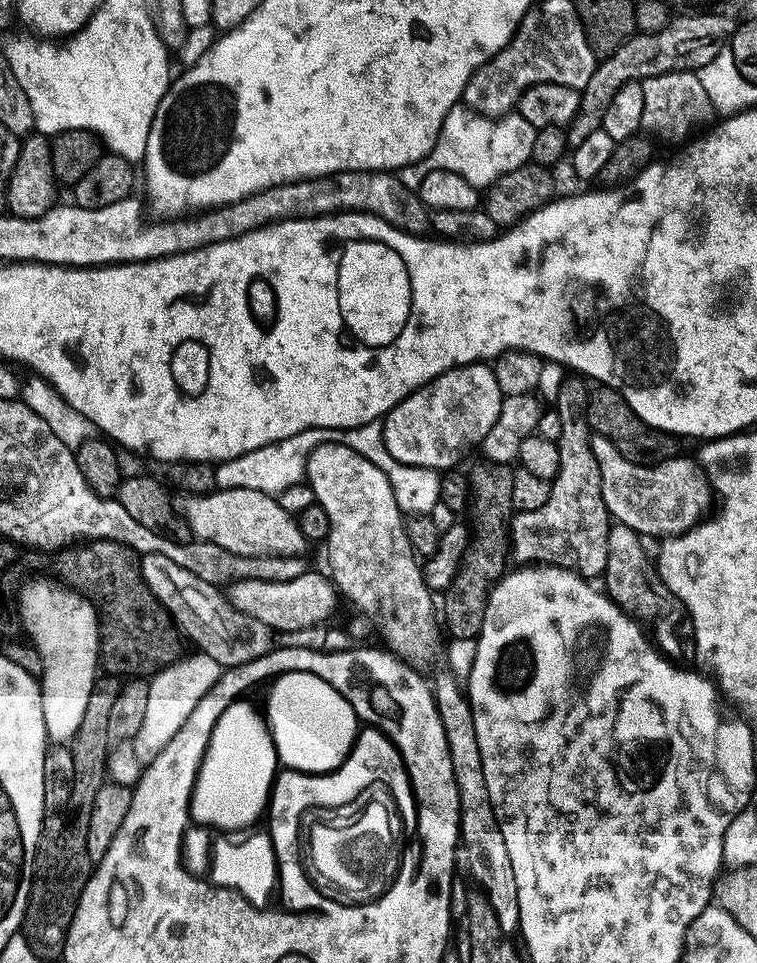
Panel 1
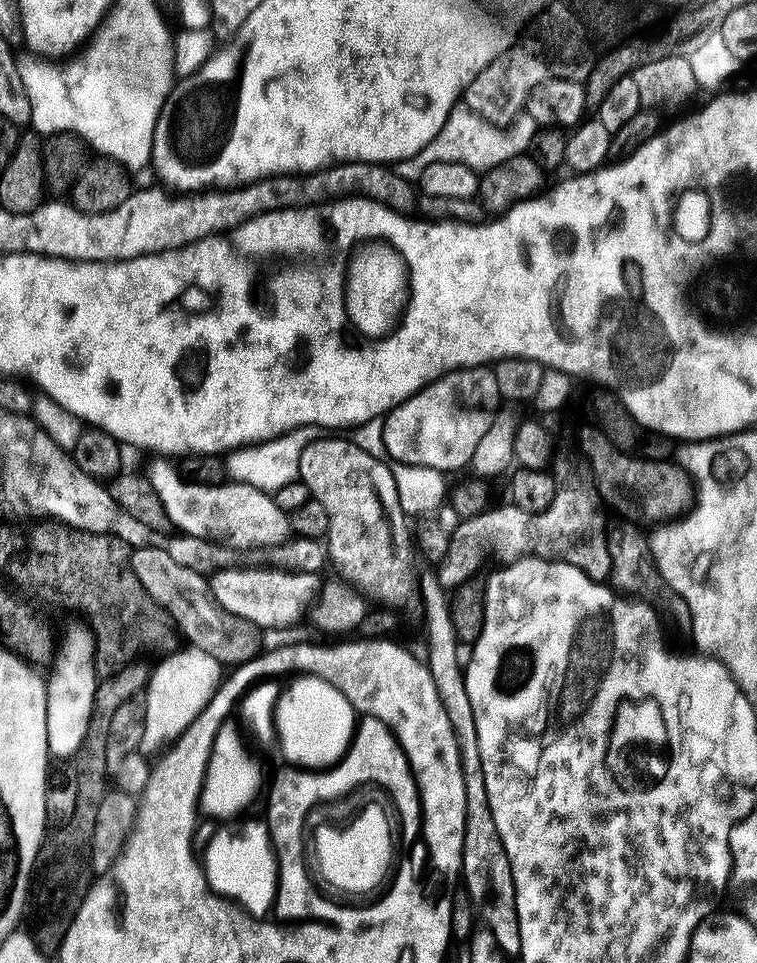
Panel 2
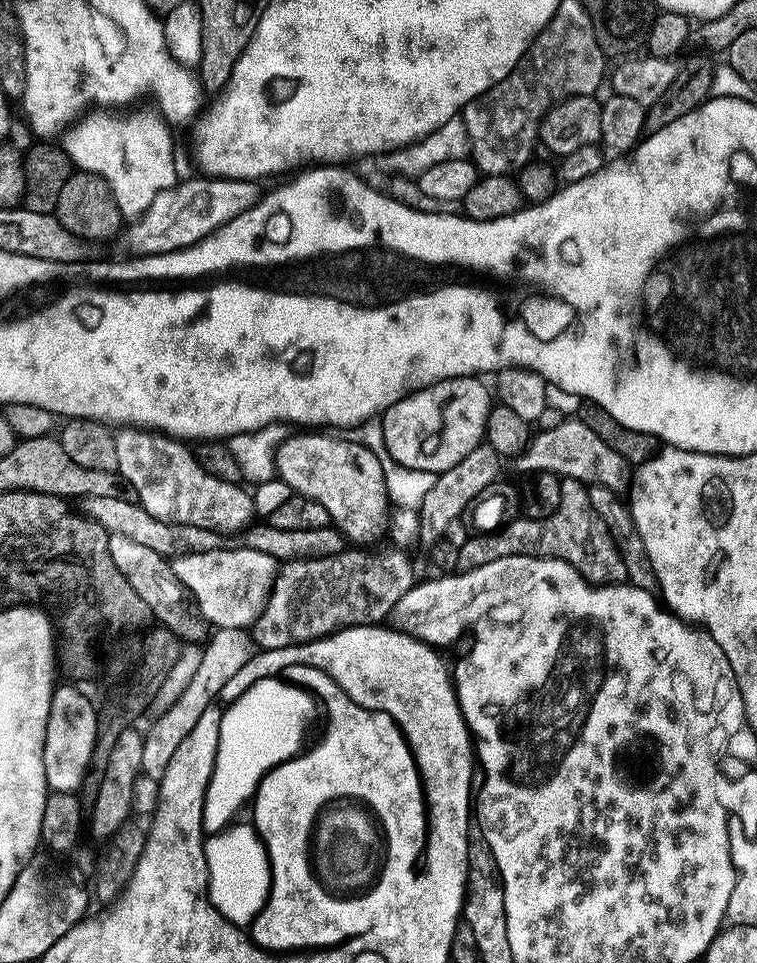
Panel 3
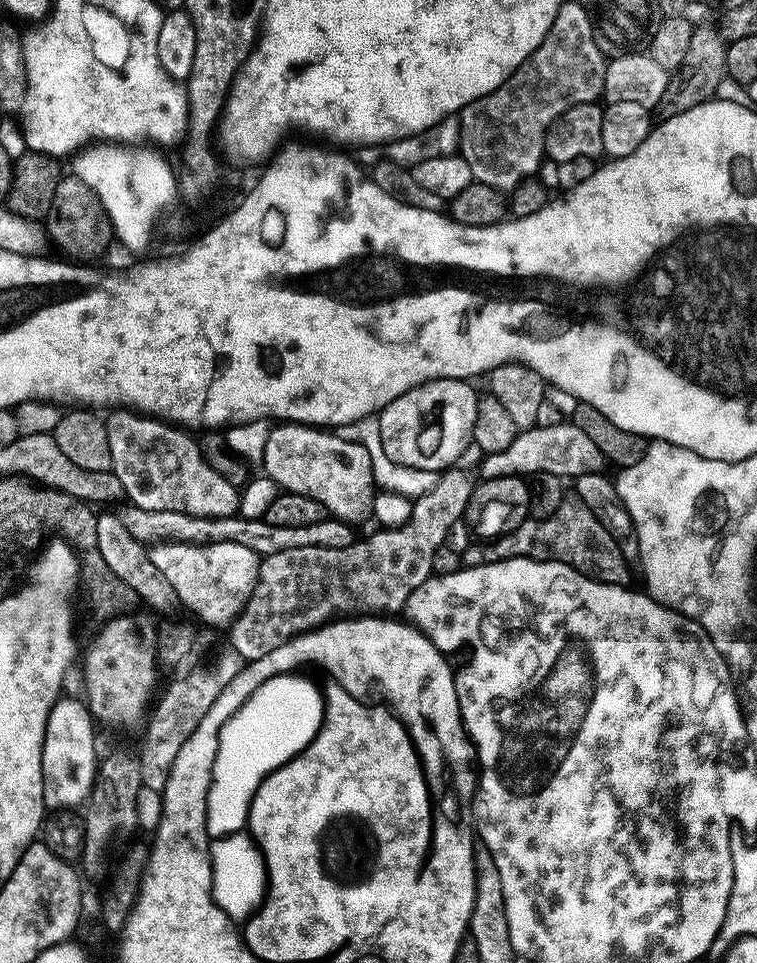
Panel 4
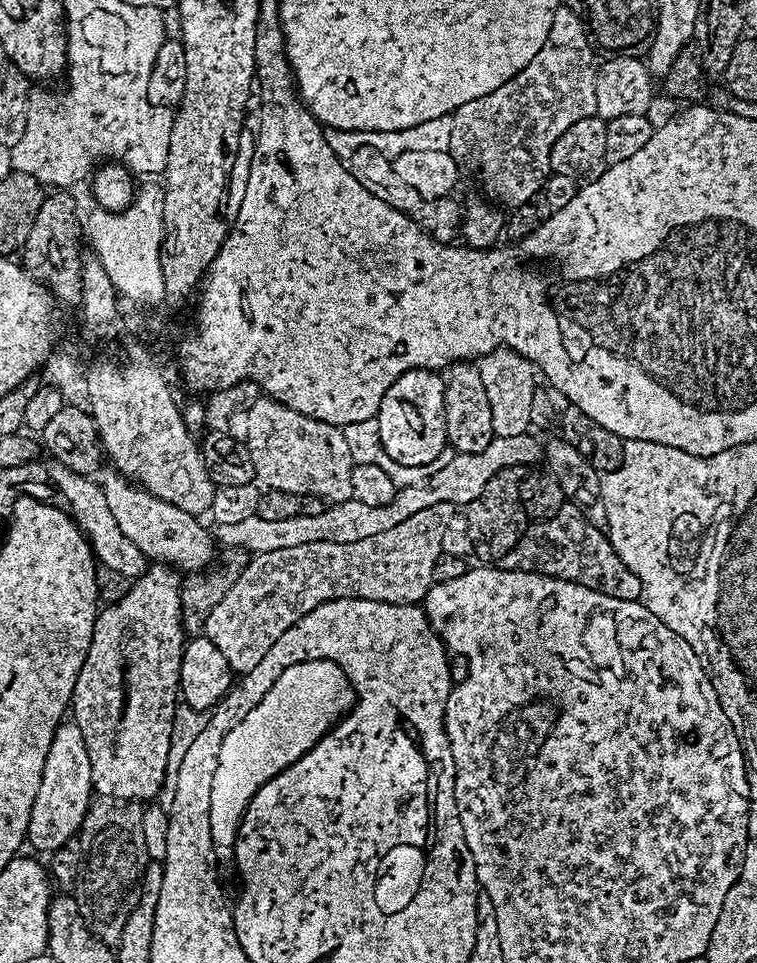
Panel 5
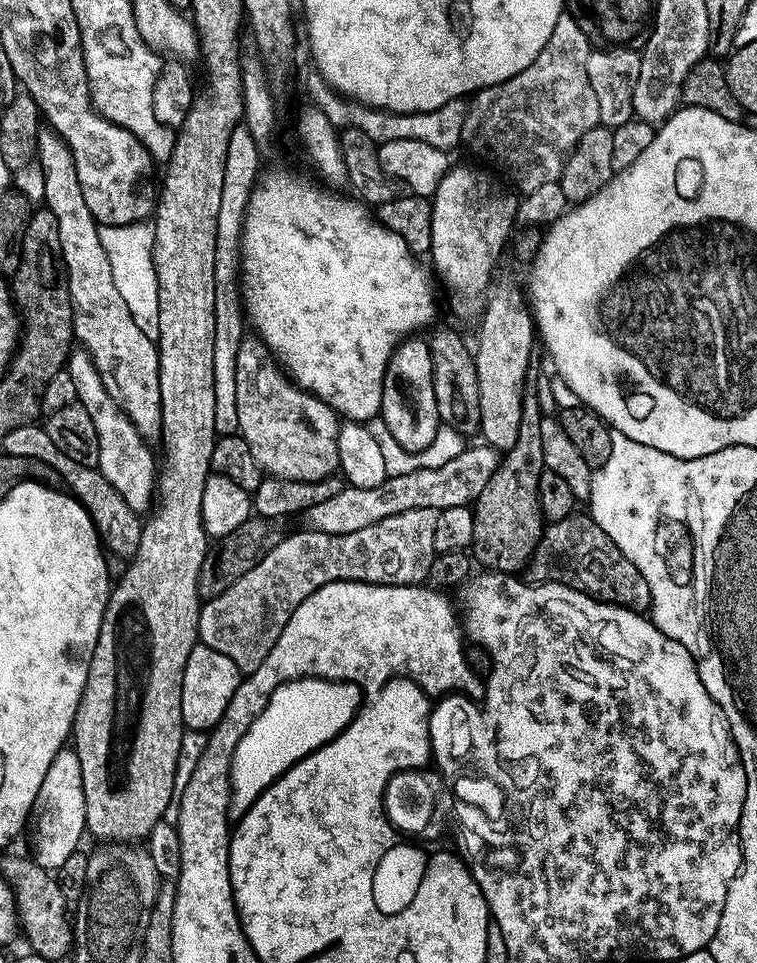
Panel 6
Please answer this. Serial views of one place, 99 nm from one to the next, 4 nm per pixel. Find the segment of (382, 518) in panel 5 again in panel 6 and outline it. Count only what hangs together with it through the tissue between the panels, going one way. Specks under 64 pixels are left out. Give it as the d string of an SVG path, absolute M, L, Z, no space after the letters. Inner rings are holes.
M487 446L480 448L465 447L458 458L450 458L446 466L437 468L419 468L417 472L407 472L401 476L388 476L387 480L374 489L356 489L346 486L334 498L326 498L326 502L318 502L318 506L310 506L308 512L303 513L302 520L305 520L307 527L317 534L354 534L354 530L362 530L382 518L390 518L394 514L402 514L406 510L415 508L453 508L454 506L471 505L482 494L486 482L494 474L494 470L499 466L502 456L497 449Z

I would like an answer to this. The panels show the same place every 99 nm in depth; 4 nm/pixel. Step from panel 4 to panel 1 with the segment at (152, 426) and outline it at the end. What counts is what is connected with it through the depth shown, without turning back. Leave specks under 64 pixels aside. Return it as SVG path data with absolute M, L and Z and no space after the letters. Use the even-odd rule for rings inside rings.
M226 490L209 492L207 496L189 499L186 519L192 527L192 535L198 540L208 540L247 556L297 556L303 557L310 541L296 525L296 516L280 505L276 496L268 496L258 490Z

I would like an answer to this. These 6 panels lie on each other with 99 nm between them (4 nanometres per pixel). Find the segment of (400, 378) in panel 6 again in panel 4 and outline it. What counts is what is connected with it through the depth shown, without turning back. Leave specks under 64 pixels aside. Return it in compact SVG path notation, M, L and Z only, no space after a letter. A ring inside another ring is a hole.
M431 380L406 390L378 413L384 457L400 468L441 473L470 448L477 395L466 380Z

